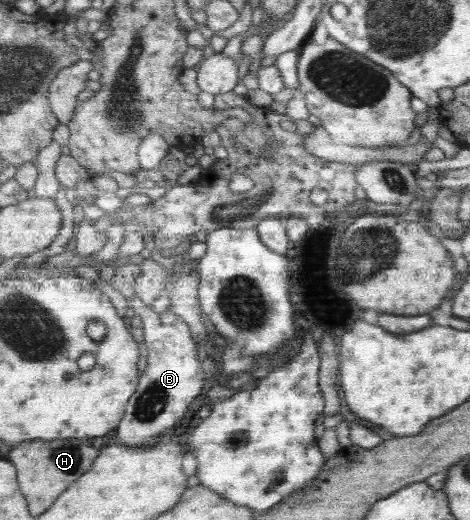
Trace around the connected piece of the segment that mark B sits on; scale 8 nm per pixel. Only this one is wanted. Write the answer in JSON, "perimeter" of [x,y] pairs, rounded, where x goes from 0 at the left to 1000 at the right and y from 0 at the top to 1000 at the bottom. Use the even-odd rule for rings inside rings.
{"perimeter":[[[289,567],[277,575],[274,587],[285,592],[287,610],[294,610],[306,623],[306,663],[313,669],[313,704],[296,737],[296,748],[289,748],[287,762],[279,763],[277,775],[270,777],[270,792],[264,796],[251,825],[243,827],[236,842],[245,852],[274,856],[277,860],[311,860],[319,856],[319,848],[328,848],[332,840],[345,837],[345,829],[366,825],[387,798],[396,794],[400,779],[413,771],[413,763],[426,756],[430,740],[434,740],[434,715],[430,702],[417,687],[419,663],[406,646],[406,635],[391,617],[383,617],[383,610],[366,602],[357,592],[347,602],[328,602],[319,588],[306,587],[296,579]]]}

